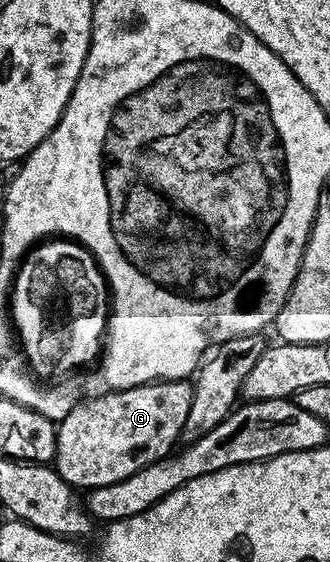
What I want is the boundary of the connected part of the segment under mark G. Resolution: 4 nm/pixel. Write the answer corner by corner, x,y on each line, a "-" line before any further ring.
156,380
153,384
142,384
88,399
88,404
76,403
71,413
57,424
57,450
53,461
55,472
72,488
90,490
121,482
145,466
172,455
176,447
174,444
178,445
183,435
185,418
189,418
193,402
191,390
192,385
187,380

